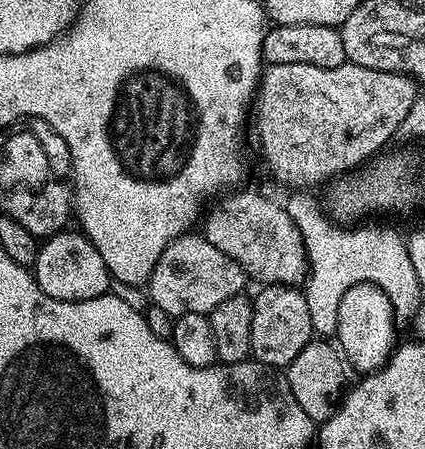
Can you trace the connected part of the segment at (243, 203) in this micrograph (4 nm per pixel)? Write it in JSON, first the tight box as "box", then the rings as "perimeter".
{"box":[202,191,309,286],"perimeter":[[[232,191],[221,196],[215,202],[217,205],[203,214],[202,235],[214,243],[222,255],[230,255],[230,259],[239,263],[251,280],[253,277],[260,281],[261,286],[303,286],[309,270],[307,249],[303,245],[302,232],[287,214],[285,206],[260,193],[240,192]]]}

